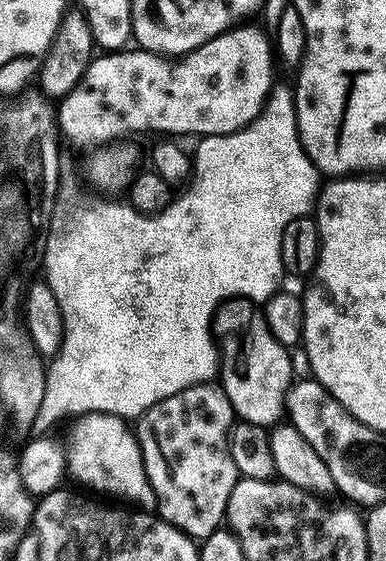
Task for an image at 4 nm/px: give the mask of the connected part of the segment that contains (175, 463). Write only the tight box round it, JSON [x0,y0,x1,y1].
[134,383,240,539]

